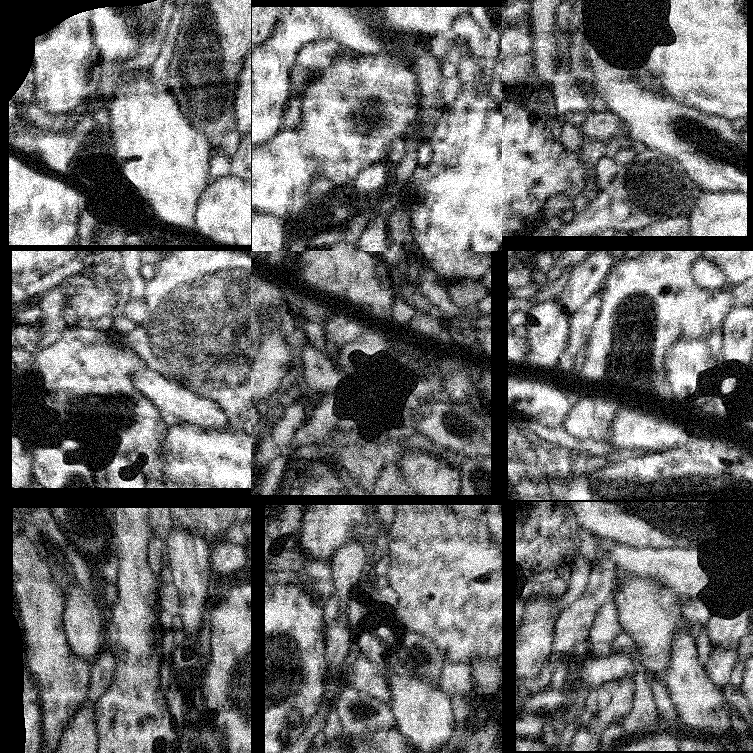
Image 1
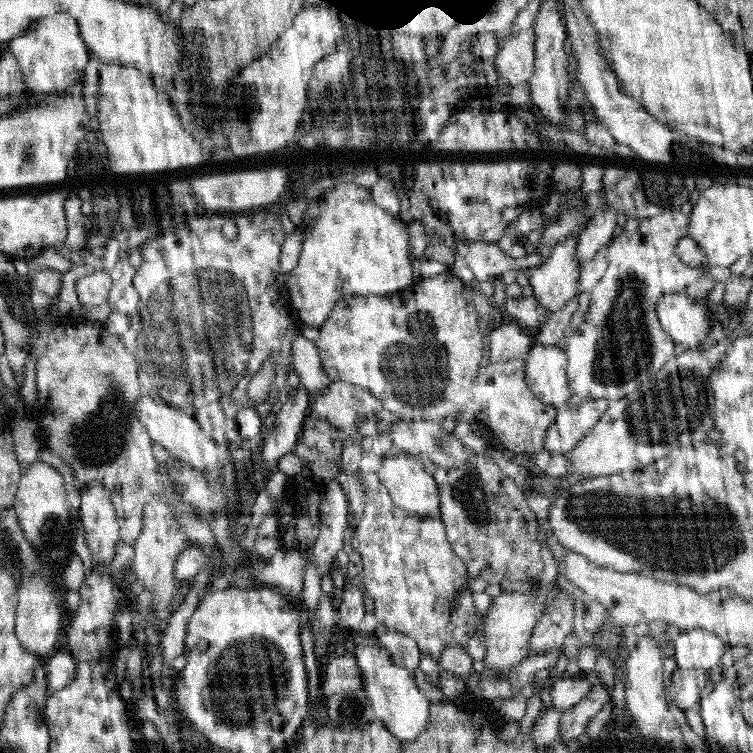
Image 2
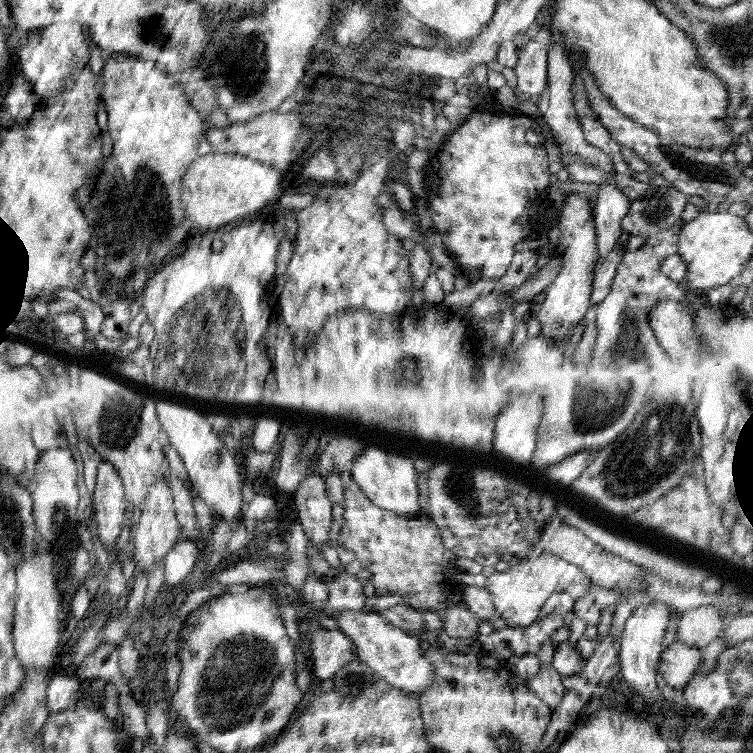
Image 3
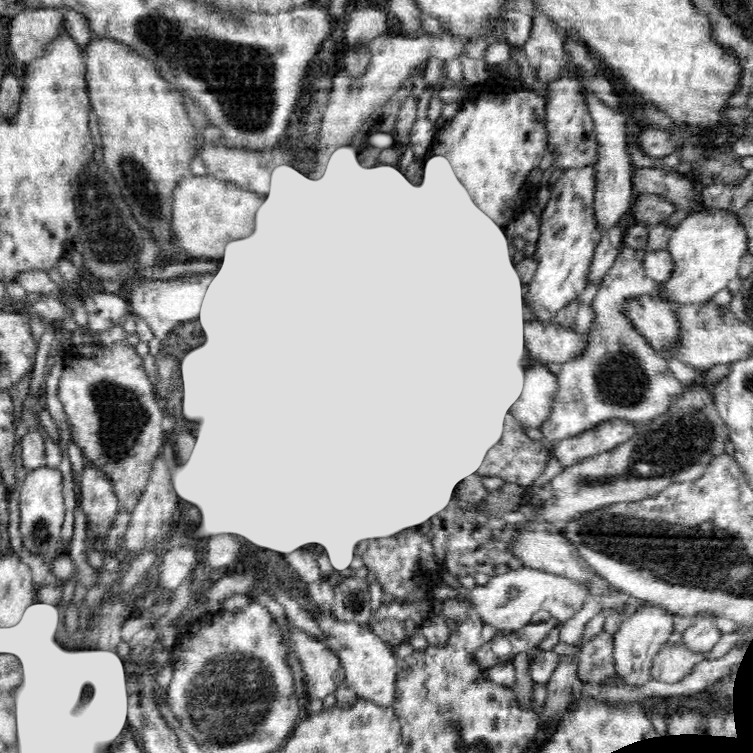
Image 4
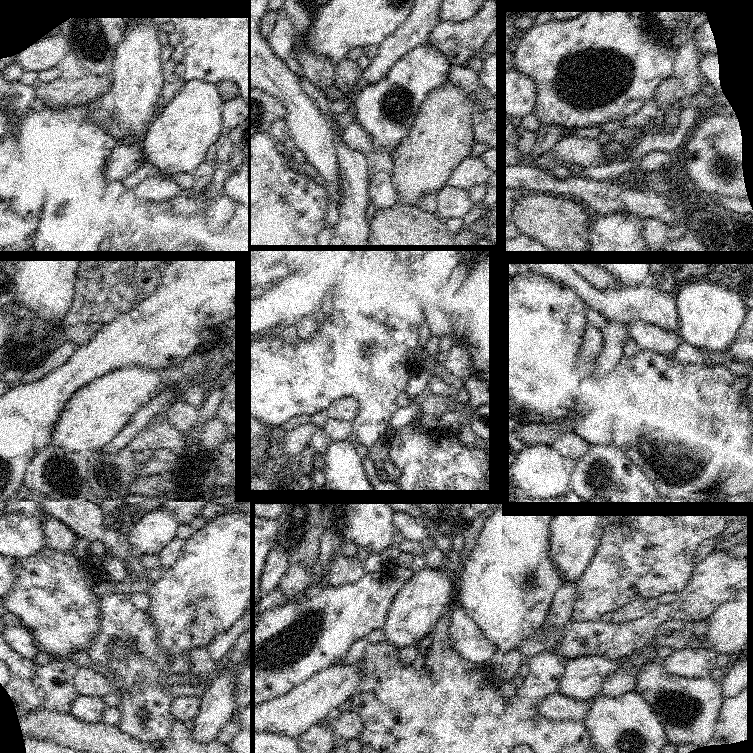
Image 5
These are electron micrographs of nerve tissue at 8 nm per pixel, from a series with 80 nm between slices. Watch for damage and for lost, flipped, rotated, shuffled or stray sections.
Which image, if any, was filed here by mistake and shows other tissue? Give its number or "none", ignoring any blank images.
5

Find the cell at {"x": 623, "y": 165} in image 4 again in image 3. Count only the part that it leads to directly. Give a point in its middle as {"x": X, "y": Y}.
{"x": 610, "y": 206}

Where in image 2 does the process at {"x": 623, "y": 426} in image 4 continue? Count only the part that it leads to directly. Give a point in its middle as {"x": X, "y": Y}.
{"x": 568, "y": 427}

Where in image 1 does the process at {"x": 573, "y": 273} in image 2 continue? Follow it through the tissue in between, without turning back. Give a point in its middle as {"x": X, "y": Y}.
{"x": 547, "y": 330}

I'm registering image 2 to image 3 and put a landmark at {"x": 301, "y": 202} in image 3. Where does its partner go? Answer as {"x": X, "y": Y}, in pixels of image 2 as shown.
{"x": 301, "y": 200}

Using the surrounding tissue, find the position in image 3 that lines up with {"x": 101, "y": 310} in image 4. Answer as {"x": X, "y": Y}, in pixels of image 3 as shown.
{"x": 113, "y": 315}

